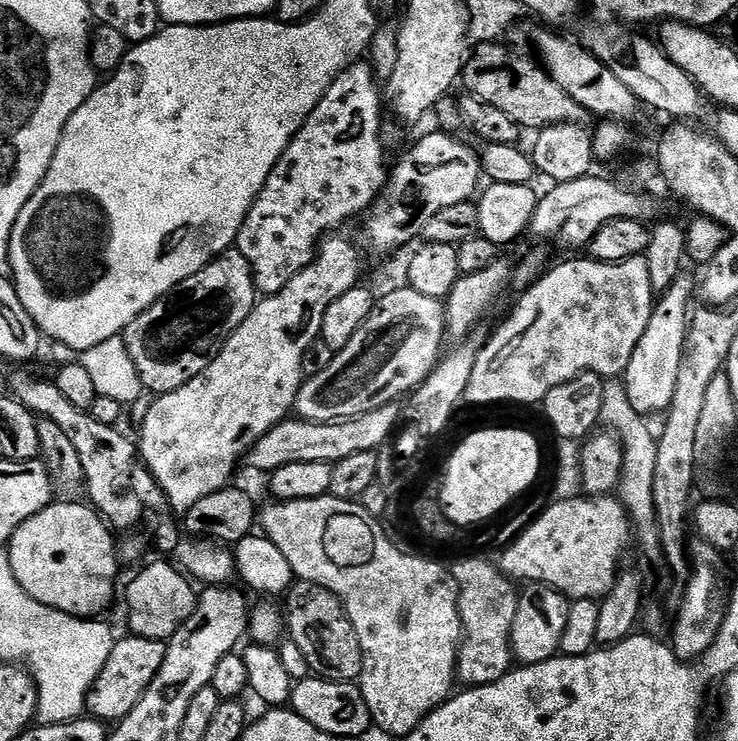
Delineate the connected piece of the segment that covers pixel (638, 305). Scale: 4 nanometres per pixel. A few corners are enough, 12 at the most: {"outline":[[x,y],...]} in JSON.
{"outline":[[643,256],[549,267],[463,399],[539,405],[625,375],[654,305]]}

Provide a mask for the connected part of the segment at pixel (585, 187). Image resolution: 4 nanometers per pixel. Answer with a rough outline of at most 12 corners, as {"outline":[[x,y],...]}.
{"outline":[[589,174],[553,183],[530,229],[583,249],[618,218],[652,222],[656,200]]}

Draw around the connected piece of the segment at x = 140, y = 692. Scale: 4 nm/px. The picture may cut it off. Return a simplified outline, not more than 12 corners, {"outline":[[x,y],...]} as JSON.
{"outline":[[117,639],[87,711],[119,722],[162,670],[167,643]]}

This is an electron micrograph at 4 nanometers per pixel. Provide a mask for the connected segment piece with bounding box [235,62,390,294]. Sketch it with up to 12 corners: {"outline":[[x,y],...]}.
{"outline":[[353,62],[278,158],[235,243],[282,291],[390,175],[382,88]]}

